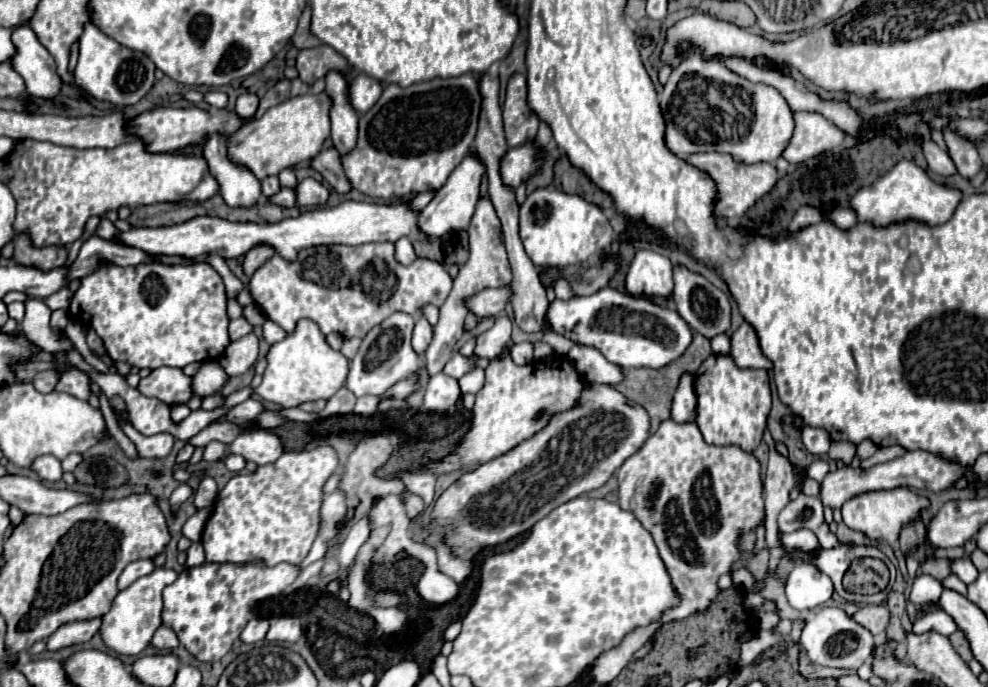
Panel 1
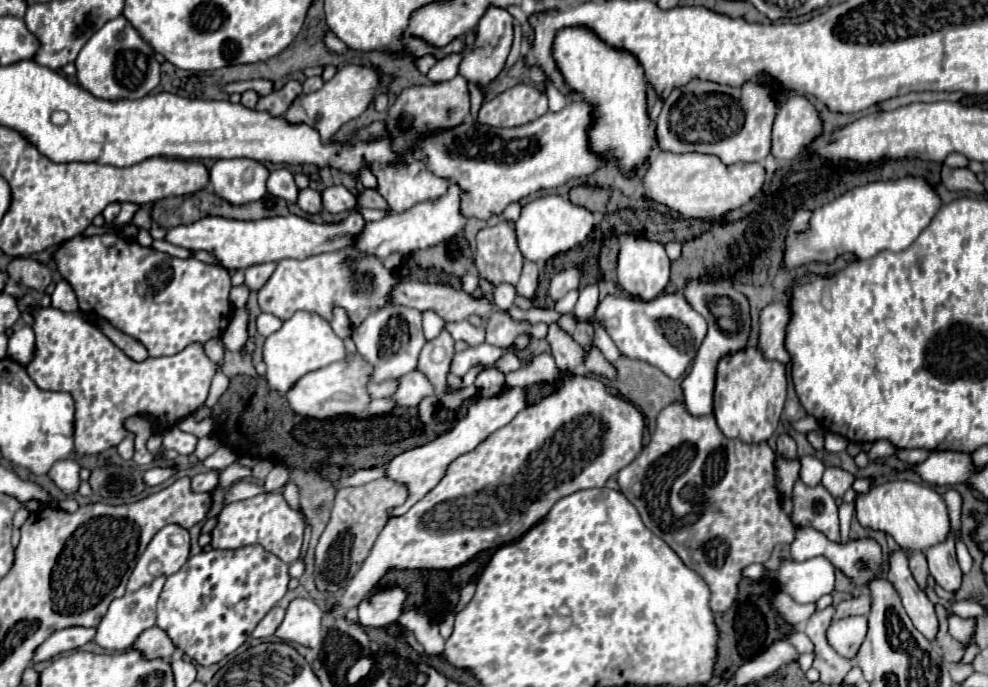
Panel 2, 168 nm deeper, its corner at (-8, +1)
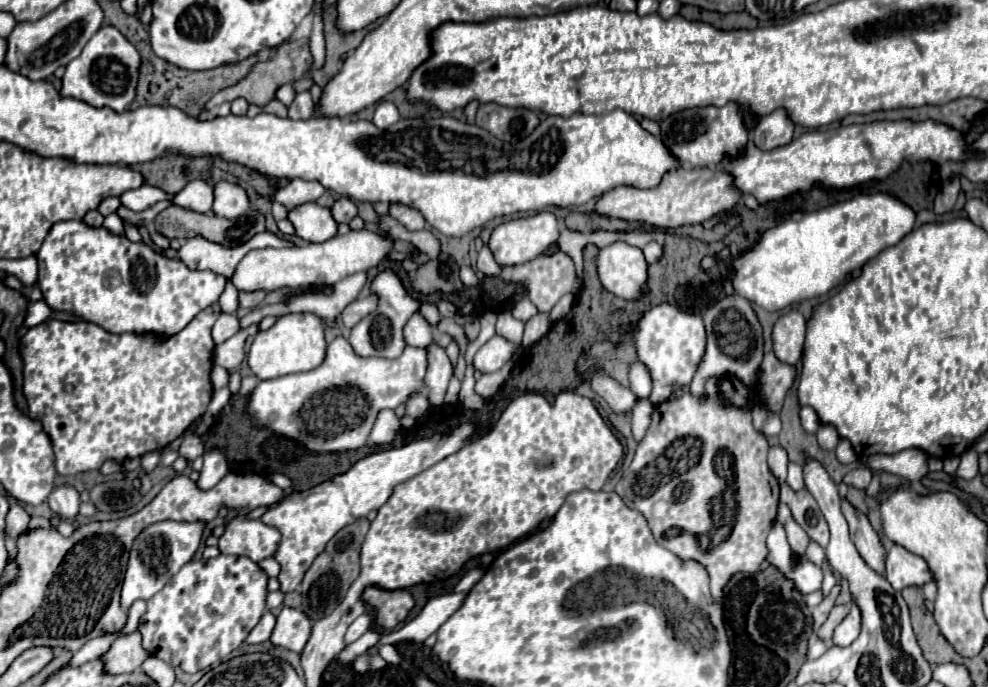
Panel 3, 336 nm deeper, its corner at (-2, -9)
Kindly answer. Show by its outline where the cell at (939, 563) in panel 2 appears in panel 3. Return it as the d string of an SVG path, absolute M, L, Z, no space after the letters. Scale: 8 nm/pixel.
M888 543L888 559L884 563L884 575L890 581L890 585L896 591L902 591L904 587L922 587L924 583L932 581L932 577L920 571L920 563L918 563L918 555L906 551L904 547L896 545L896 543Z

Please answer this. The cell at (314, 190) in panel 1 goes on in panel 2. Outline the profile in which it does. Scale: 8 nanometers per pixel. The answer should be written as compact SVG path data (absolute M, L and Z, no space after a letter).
M332 185L322 191L322 207L330 213L344 213L356 207L356 197L342 185Z

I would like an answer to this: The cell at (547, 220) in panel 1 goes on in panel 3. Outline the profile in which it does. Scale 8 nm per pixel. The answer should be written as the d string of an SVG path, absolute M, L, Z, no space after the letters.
M542 211L536 213L532 217L522 217L522 219L510 219L506 223L500 223L492 229L488 247L494 255L494 259L500 265L518 265L518 263L526 263L534 257L538 257L540 253L544 253L550 245L554 245L558 241L558 221L554 217L554 213L550 211Z

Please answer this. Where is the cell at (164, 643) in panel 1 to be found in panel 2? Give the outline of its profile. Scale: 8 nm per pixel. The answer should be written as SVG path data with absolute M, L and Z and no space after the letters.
M150 627L138 637L138 641L134 643L134 649L140 649L150 659L154 657L170 659L176 651L176 645L170 641L170 637L166 637L166 633L162 633L162 629Z

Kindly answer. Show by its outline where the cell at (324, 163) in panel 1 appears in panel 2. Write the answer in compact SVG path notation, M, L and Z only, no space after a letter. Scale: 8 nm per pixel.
M364 189L362 193L356 195L356 201L358 201L360 207L368 207L368 209L388 209L388 203L374 189Z

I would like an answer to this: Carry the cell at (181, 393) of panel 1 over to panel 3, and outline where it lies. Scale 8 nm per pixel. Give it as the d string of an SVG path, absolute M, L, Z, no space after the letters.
M218 305L206 307L204 311L200 311L200 315L196 315L196 319L192 319L192 323L188 323L188 327L184 327L184 331L172 335L172 339L156 339L156 335L136 335L136 333L124 333L124 335L116 335L110 331L104 331L102 327L94 325L94 323L86 323L86 321L58 321L58 319L48 319L36 327L30 327L22 337L20 337L20 357L22 357L22 365L24 365L24 397L28 401L28 417L34 421L42 423L44 433L50 437L52 441L52 449L54 449L54 457L56 457L56 471L58 475L76 475L82 471L92 471L92 469L100 469L100 465L106 459L114 459L118 463L124 463L128 459L134 457L142 457L144 453L150 451L160 451L164 449L168 443L172 443L176 437L180 437L194 419L198 419L200 415L204 415L210 399L212 399L212 381L210 381L210 369L212 369L212 325L216 321L216 317L220 315Z

